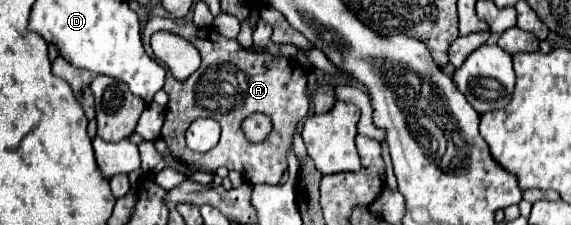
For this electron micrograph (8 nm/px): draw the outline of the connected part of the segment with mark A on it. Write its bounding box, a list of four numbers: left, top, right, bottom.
[141,17,309,185]

